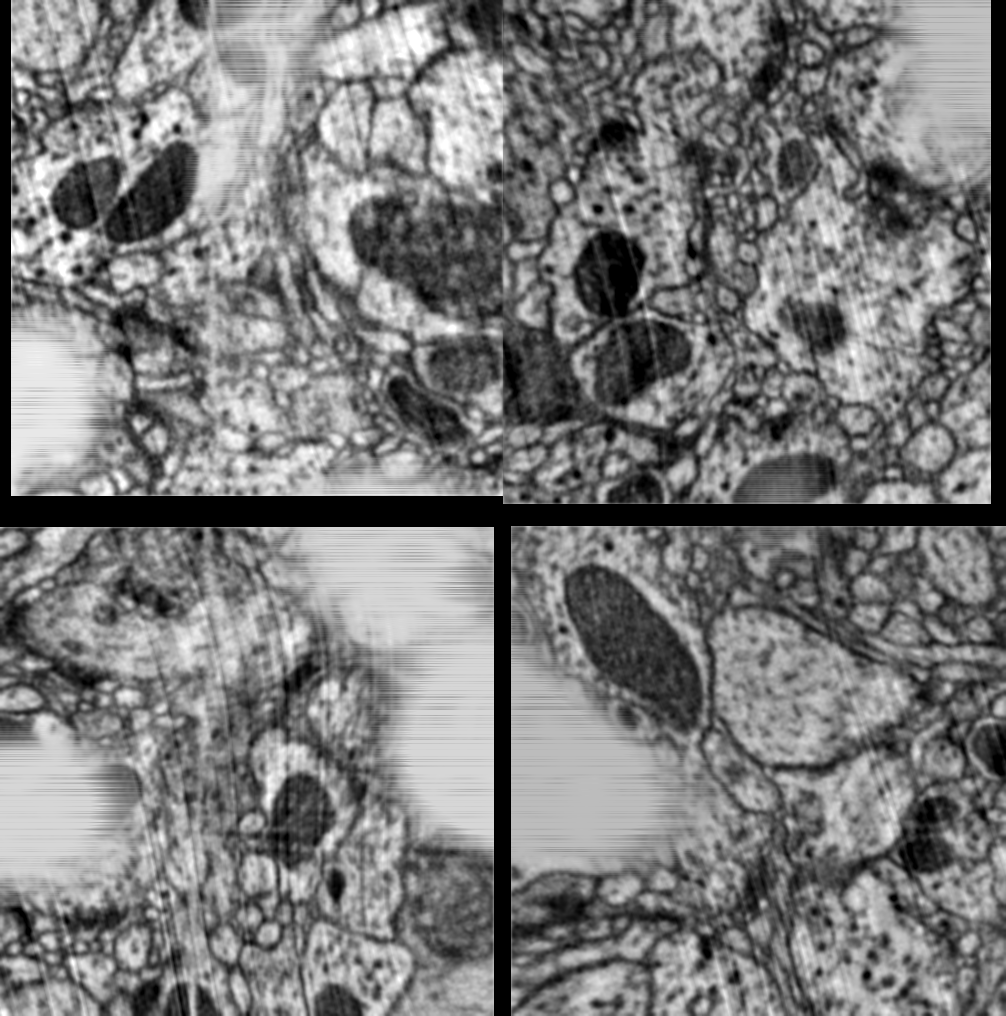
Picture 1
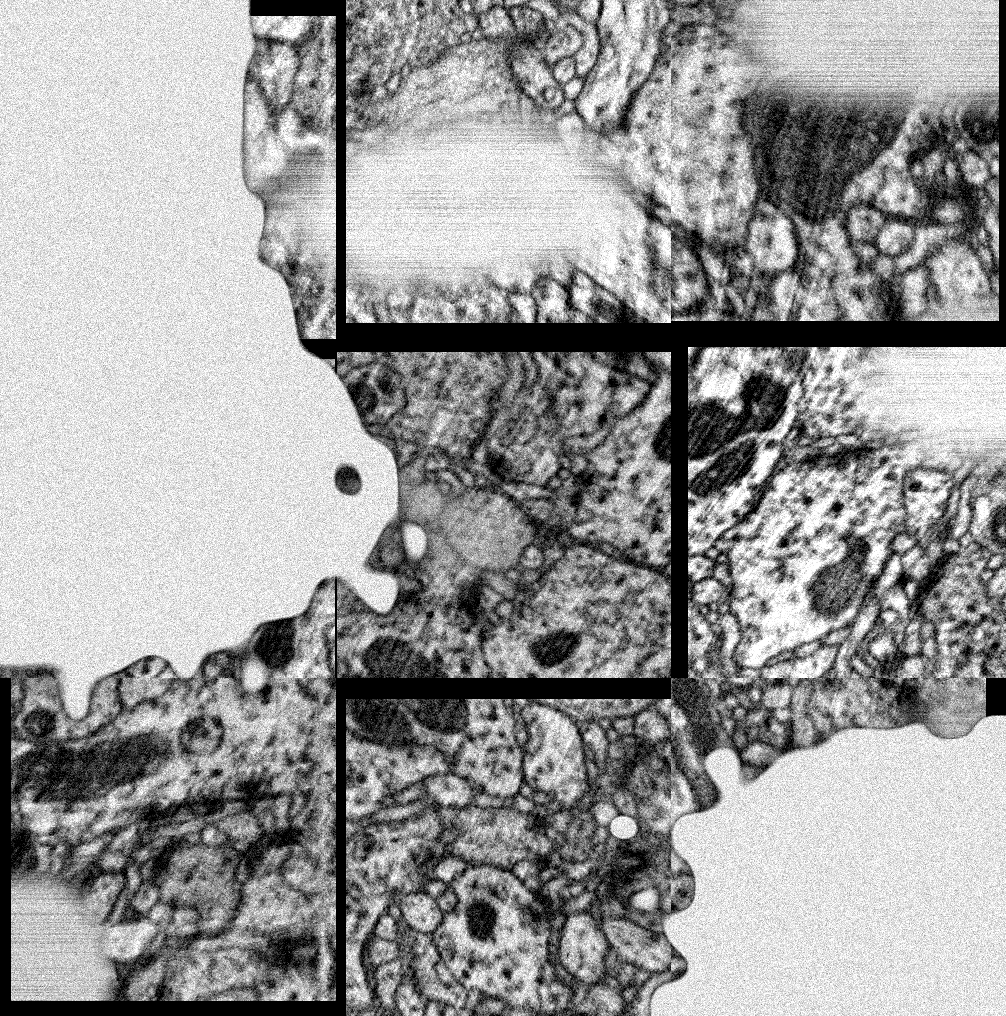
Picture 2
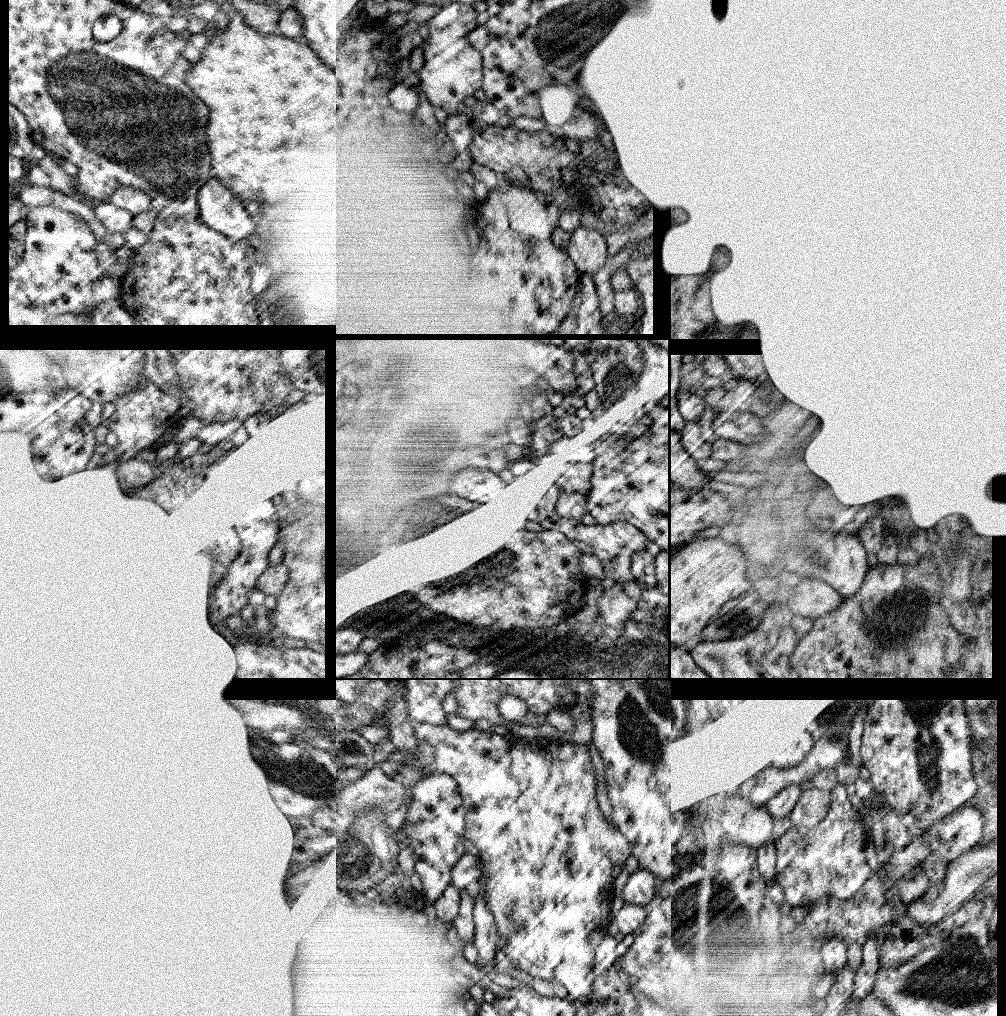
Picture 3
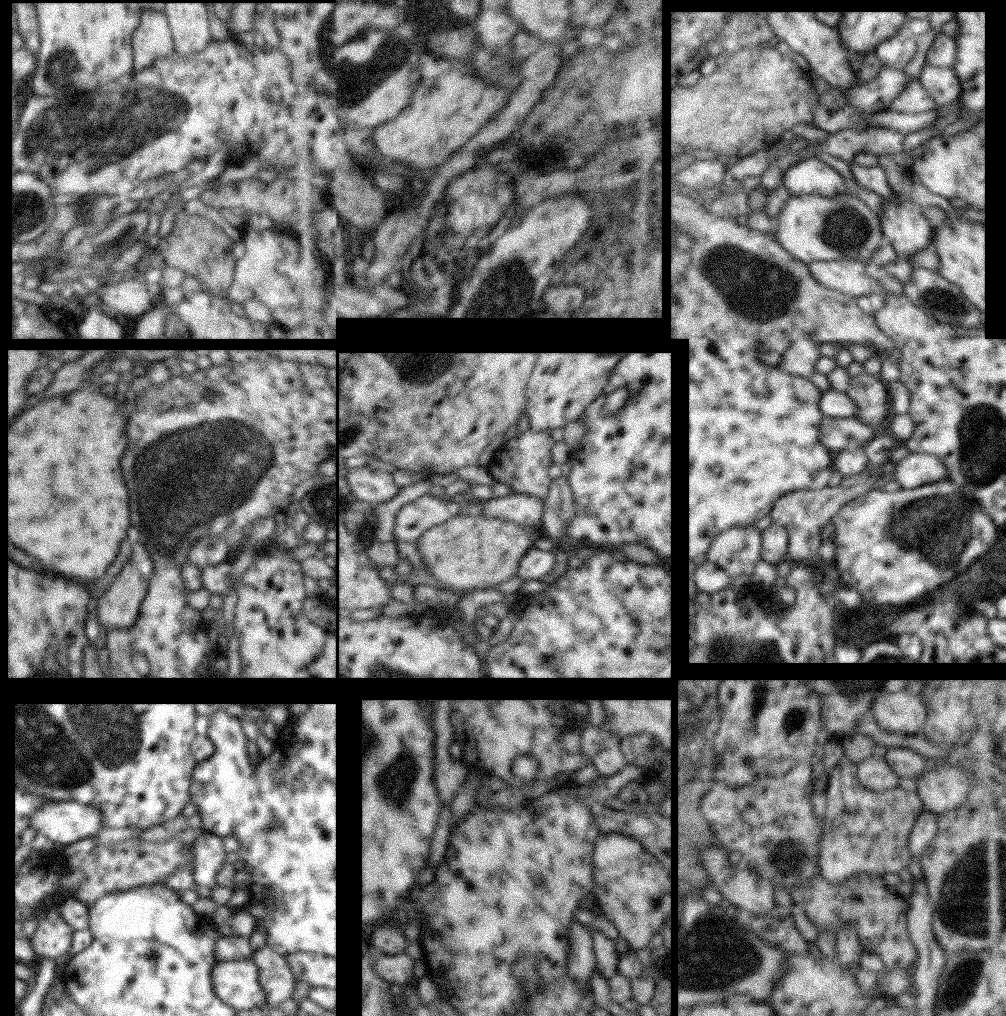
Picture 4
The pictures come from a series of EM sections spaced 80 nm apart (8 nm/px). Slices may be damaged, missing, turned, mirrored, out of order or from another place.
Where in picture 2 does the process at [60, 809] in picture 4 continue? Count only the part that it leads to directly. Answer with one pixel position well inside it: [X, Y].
[454, 791]

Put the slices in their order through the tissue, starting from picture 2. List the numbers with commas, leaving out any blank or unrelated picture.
2, 3, 4, 1

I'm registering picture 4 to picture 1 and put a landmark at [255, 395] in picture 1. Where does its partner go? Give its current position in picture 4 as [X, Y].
[266, 253]

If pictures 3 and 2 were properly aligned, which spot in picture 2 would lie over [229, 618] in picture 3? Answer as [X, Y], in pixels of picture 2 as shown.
[433, 586]

